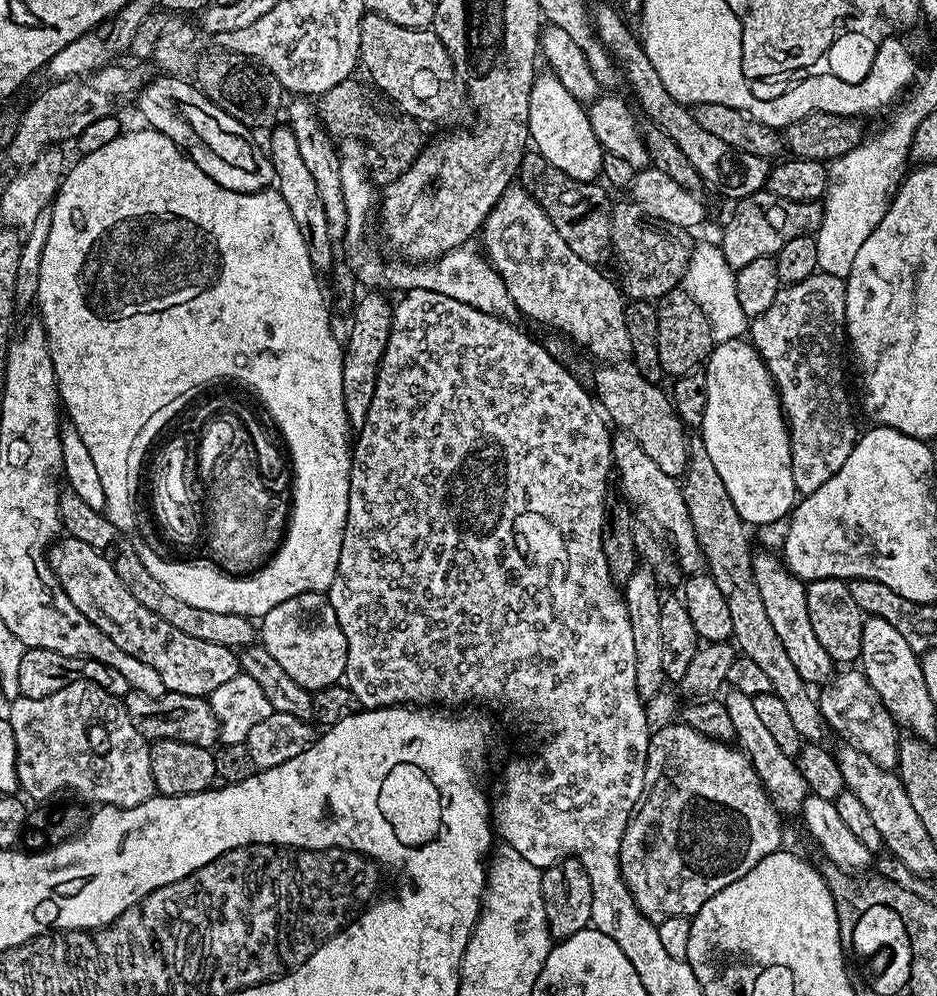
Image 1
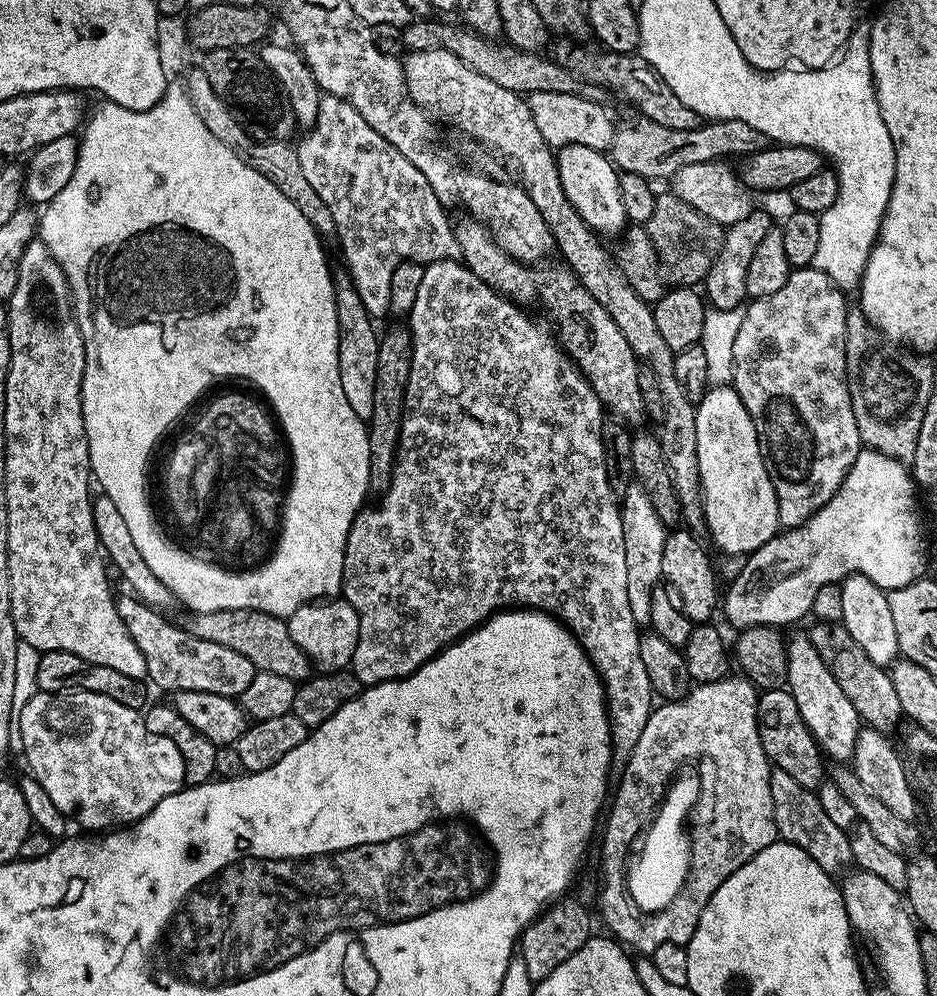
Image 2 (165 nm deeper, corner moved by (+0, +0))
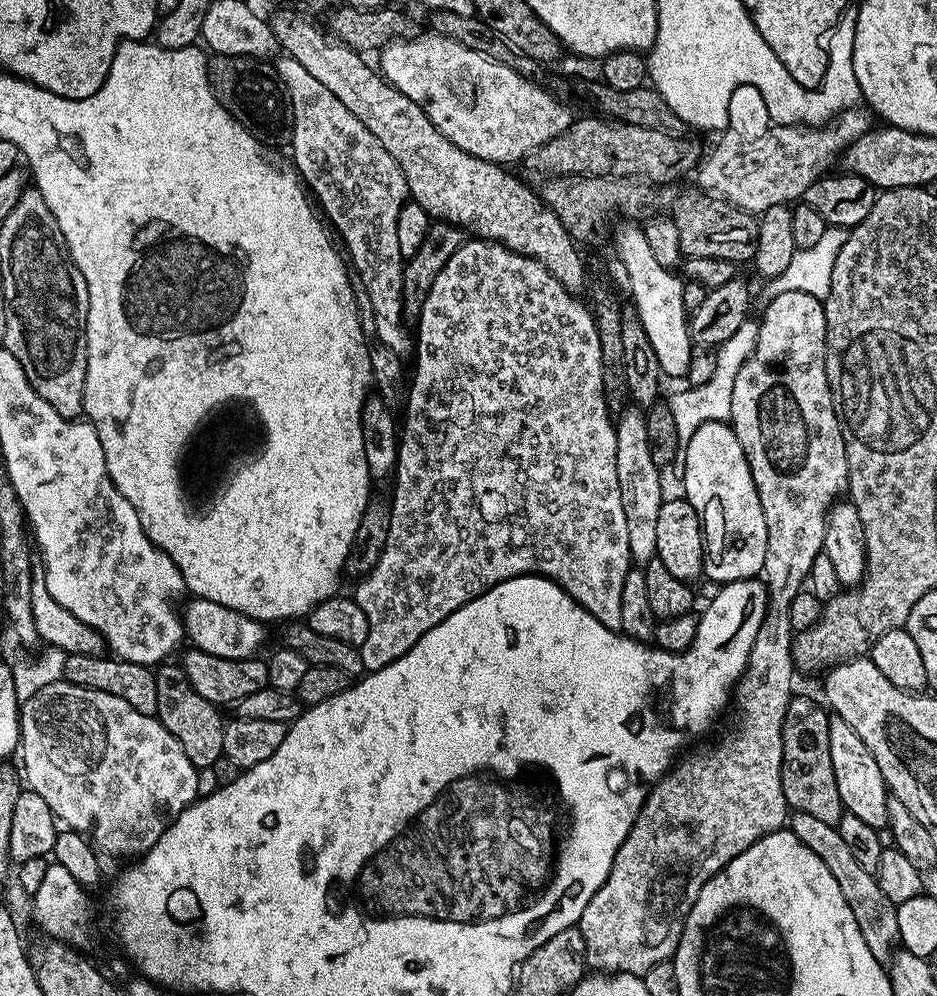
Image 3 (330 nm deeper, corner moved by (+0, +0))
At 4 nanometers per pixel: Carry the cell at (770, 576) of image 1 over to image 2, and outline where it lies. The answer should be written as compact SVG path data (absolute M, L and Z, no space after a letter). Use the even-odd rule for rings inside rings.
M806 634L789 635L786 643L788 645L786 687L791 692L794 702L798 702L798 714L802 714L802 722L806 722L821 751L833 761L851 761L856 739L859 738L862 727L862 721L853 702L846 698L845 691L838 686L837 679L827 668L821 655L814 648L814 643Z

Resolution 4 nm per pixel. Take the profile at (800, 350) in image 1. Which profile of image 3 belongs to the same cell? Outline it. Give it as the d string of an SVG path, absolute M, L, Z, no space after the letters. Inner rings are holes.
M786 290L784 294L771 297L767 303L768 305L764 308L764 317L759 317L758 320L760 326L758 342L742 366L742 370L738 370L738 378L734 378L734 398L730 398L730 414L732 415L730 423L748 459L750 474L754 478L754 486L758 490L758 498L762 502L762 518L766 518L766 562L764 563L762 579L768 590L768 608L764 611L762 626L758 626L758 634L754 634L754 646L750 650L748 665L744 667L744 673L736 681L734 689L736 713L732 716L732 729L717 742L716 748L702 753L701 756L694 756L690 760L692 767L704 768L705 776L696 772L693 774L692 780L684 780L683 770L679 766L673 766L665 772L664 777L659 782L649 787L648 799L645 800L642 810L636 815L636 821L630 834L626 834L626 842L622 842L622 846L618 846L618 854L614 854L614 862L610 866L610 874L606 878L606 882L602 882L598 894L594 894L594 898L590 898L590 902L586 902L586 910L582 910L582 918L578 927L584 943L584 959L589 969L600 974L629 972L635 976L643 977L644 973L650 970L650 966L671 961L676 951L676 941L680 938L680 929L684 927L684 917L690 914L692 904L698 898L701 886L709 883L720 869L727 868L729 864L733 863L736 856L742 854L742 850L746 850L766 834L781 831L790 816L788 803L782 794L782 726L786 716L786 706L794 695L794 689L792 689L792 672L794 673L792 637L794 631L788 621L788 615L790 614L791 603L807 581L814 558L824 547L824 519L828 516L828 510L832 507L834 498L839 497L848 487L848 467L846 466L846 446L840 429L840 417L832 408L832 391L826 382L826 366L824 365L826 314L824 313L824 302L814 298L814 294L802 294L802 290ZM667 872L688 872L689 878L692 879L684 888L684 897L676 904L675 917L672 920L673 925L670 921L660 917L658 909L652 908L652 895L656 892L656 883Z

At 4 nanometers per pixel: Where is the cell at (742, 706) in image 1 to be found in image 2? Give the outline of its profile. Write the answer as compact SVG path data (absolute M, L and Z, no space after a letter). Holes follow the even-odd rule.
M773 767L770 798L774 802L776 831L783 843L806 850L806 854L810 854L810 858L814 858L814 862L818 862L818 866L822 866L822 870L826 870L829 874L837 874L836 872L840 871L843 873L853 863L848 841L849 833L834 826L834 822L822 811L820 797L813 789L801 786L794 778L790 778L790 774L786 774L786 770Z

